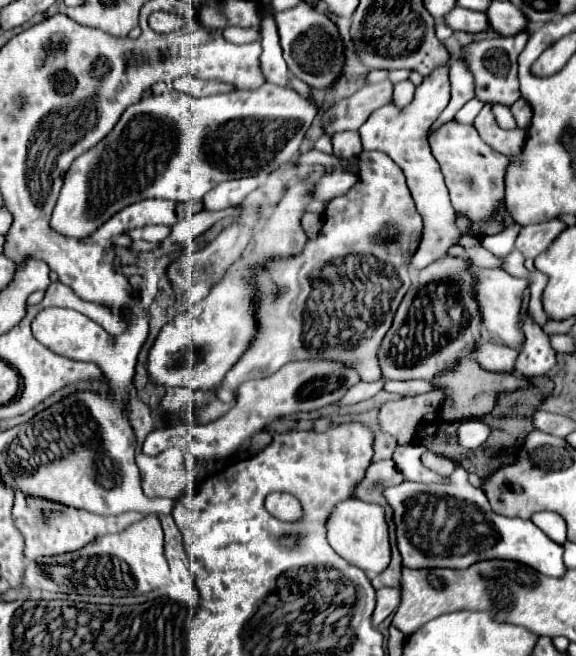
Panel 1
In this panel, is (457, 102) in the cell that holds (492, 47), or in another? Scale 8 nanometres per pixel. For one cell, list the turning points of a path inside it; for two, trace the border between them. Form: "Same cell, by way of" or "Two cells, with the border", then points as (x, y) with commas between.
Two cells, with the border (461, 58), (464, 60), (464, 63), (467, 63), (467, 68), (470, 68), (471, 74), (474, 76), (475, 97)

